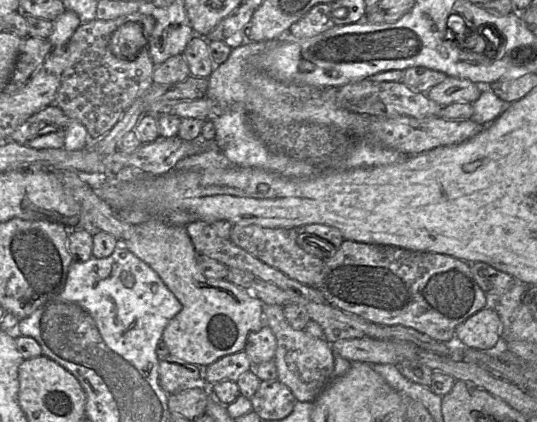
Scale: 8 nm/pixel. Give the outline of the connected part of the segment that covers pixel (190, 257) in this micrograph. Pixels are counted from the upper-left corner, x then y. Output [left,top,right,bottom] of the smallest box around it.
[121,218,264,367]

